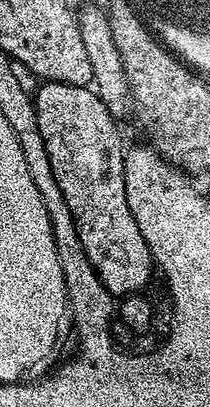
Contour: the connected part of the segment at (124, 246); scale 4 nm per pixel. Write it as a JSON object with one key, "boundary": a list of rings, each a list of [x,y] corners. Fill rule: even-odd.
{"boundary":[[[48,81],[39,84],[33,98],[40,135],[44,135],[46,140],[48,163],[52,163],[52,175],[68,203],[70,217],[75,220],[78,238],[87,259],[97,266],[103,266],[104,271],[120,271],[122,267],[132,267],[134,263],[152,267],[152,245],[144,243],[146,233],[138,226],[139,218],[130,209],[123,189],[125,163],[122,137],[118,134],[119,122],[98,98],[97,92],[85,85]]]}

